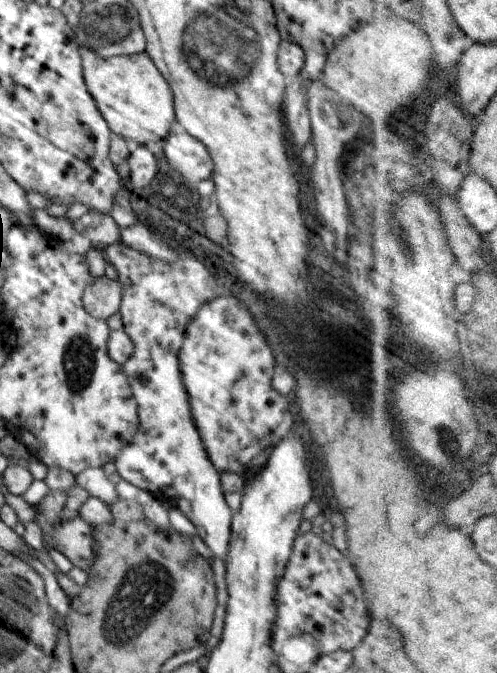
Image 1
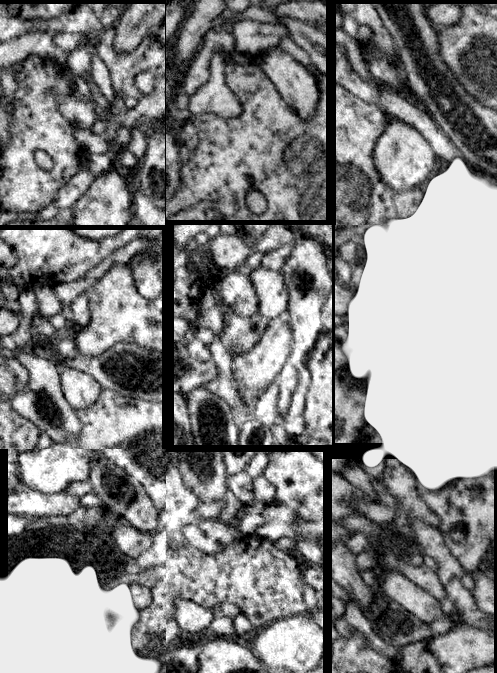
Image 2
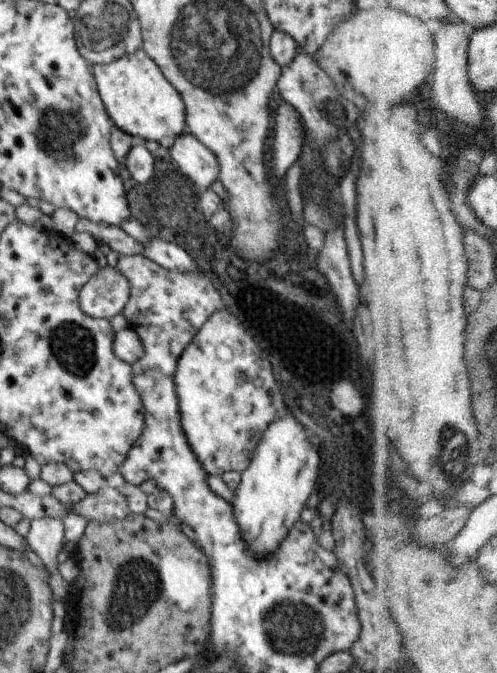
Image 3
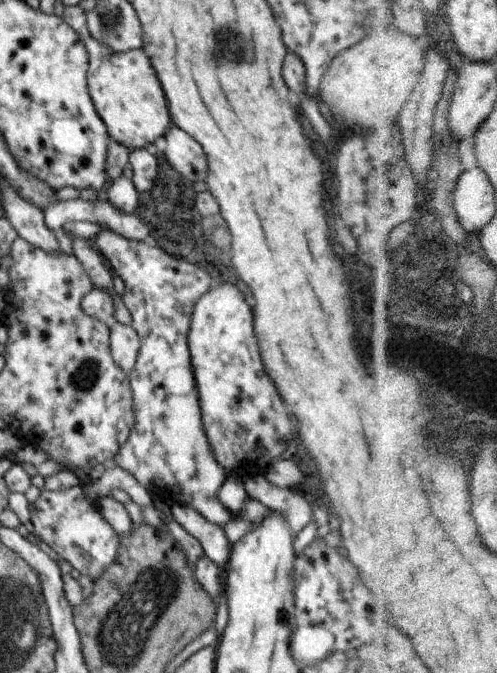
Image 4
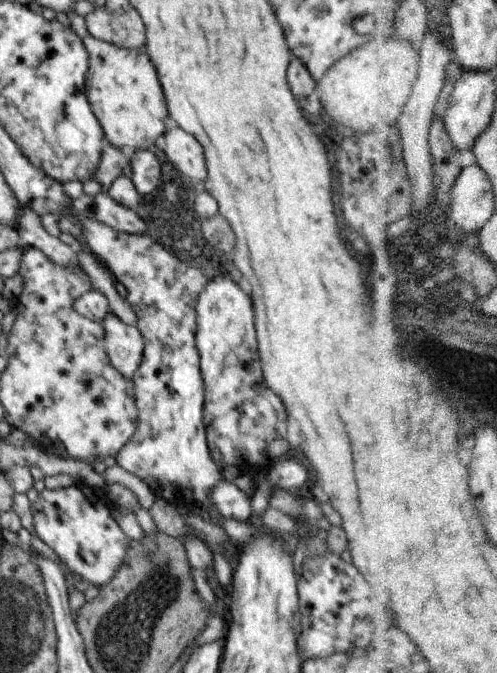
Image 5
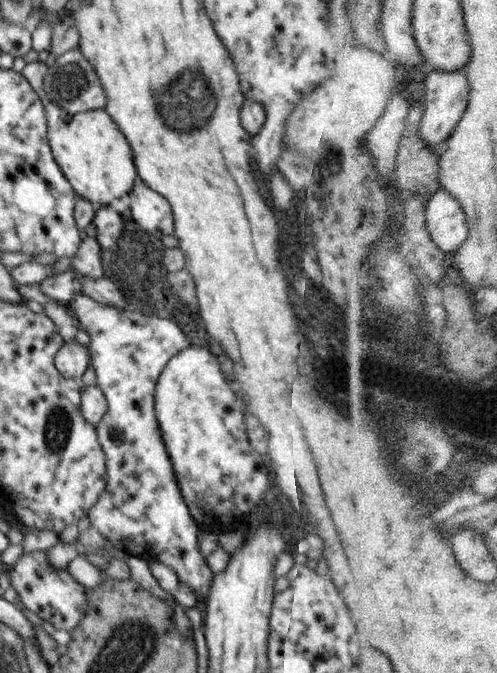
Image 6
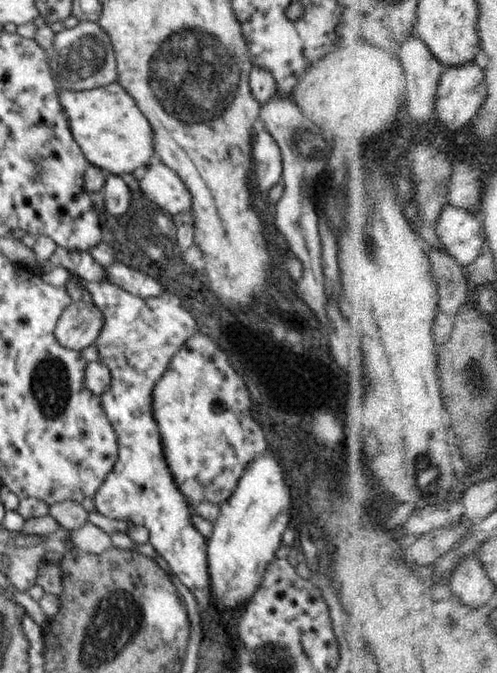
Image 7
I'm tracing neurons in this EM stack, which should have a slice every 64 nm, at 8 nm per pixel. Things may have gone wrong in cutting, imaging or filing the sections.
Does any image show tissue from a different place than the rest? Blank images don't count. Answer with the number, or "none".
2

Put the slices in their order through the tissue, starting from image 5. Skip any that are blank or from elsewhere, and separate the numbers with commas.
5, 4, 6, 1, 7, 3

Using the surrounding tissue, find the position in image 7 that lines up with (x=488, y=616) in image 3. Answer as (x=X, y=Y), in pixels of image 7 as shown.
(x=464, y=646)

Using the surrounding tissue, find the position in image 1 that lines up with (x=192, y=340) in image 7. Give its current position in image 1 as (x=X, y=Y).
(x=217, y=309)

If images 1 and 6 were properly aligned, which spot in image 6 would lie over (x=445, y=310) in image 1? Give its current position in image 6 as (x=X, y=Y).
(x=419, y=332)

